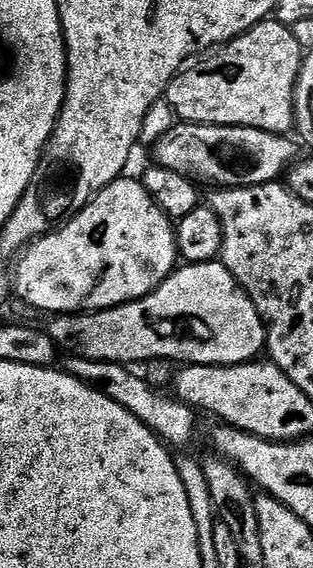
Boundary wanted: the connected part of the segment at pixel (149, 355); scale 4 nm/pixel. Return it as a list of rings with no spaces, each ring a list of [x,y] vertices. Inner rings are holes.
[[[221,260],[200,263],[199,265],[183,264],[181,267],[175,268],[170,277],[164,279],[164,283],[160,283],[160,287],[156,287],[148,295],[144,295],[135,301],[129,301],[111,309],[98,309],[94,313],[55,313],[47,321],[49,323],[46,325],[46,332],[59,350],[71,349],[69,352],[76,357],[87,357],[93,361],[111,361],[112,363],[128,366],[133,366],[134,361],[154,361],[157,357],[163,357],[166,361],[178,361],[177,363],[188,365],[244,365],[247,361],[255,360],[261,354],[258,352],[263,352],[266,349],[266,322],[258,314],[258,309],[252,303],[250,296],[242,289],[242,284],[232,276],[228,271],[228,267],[223,265]]]

